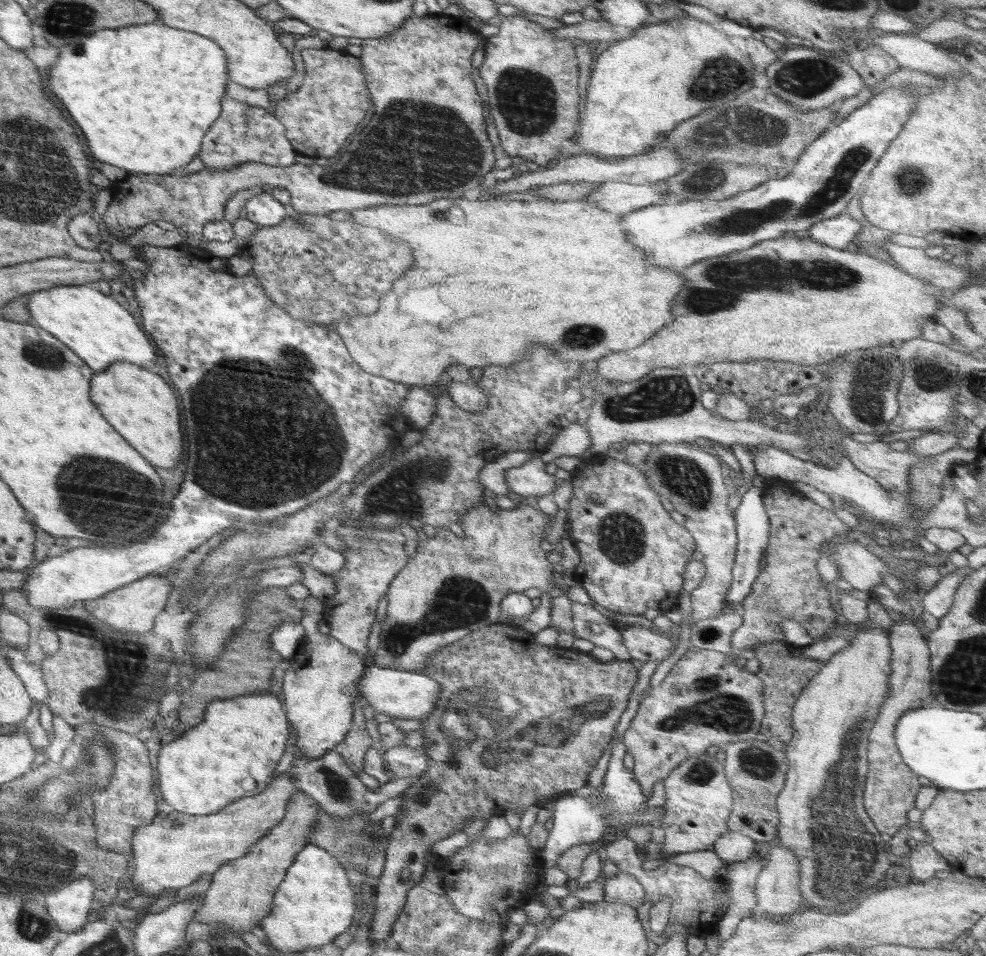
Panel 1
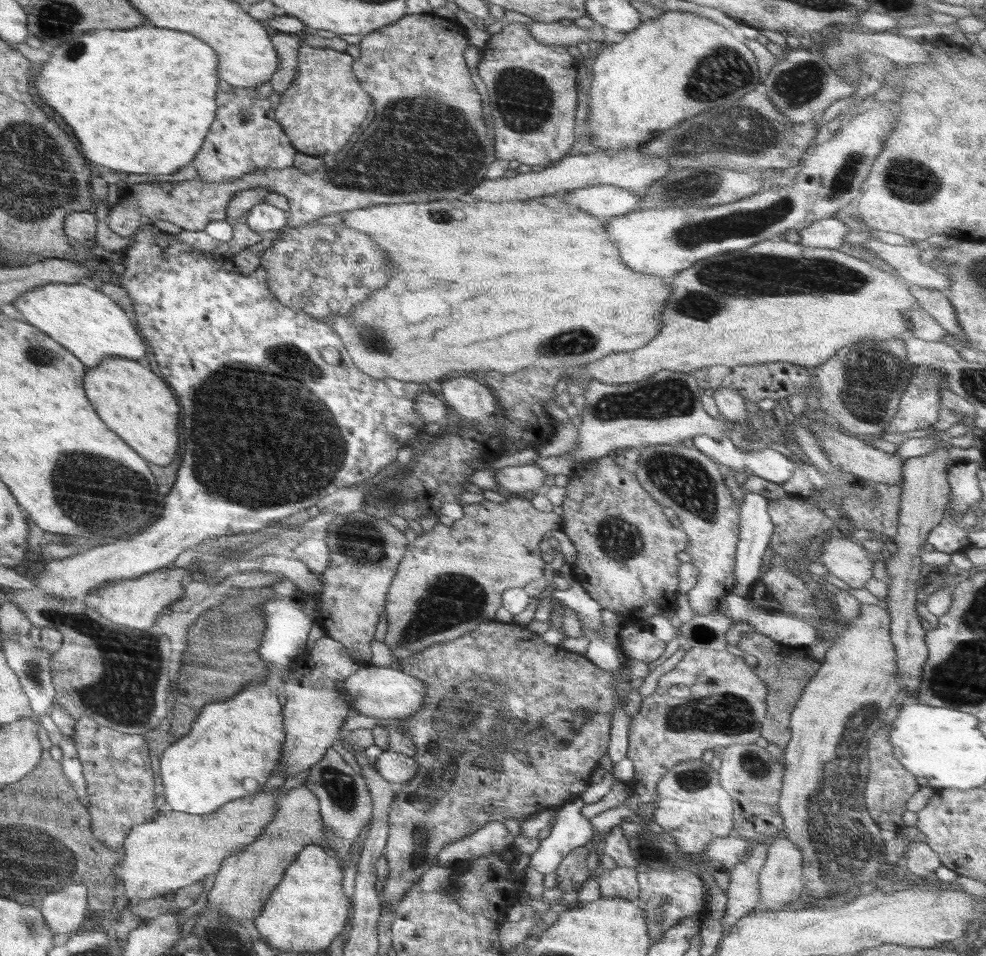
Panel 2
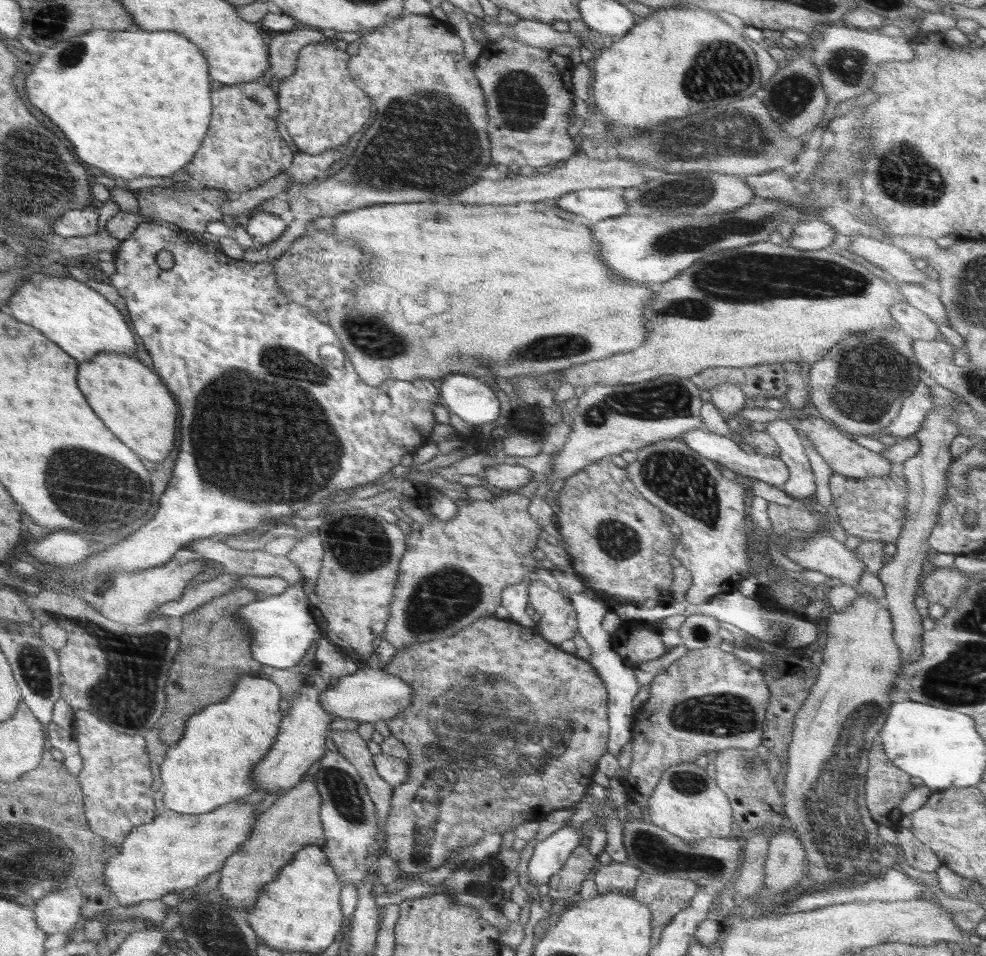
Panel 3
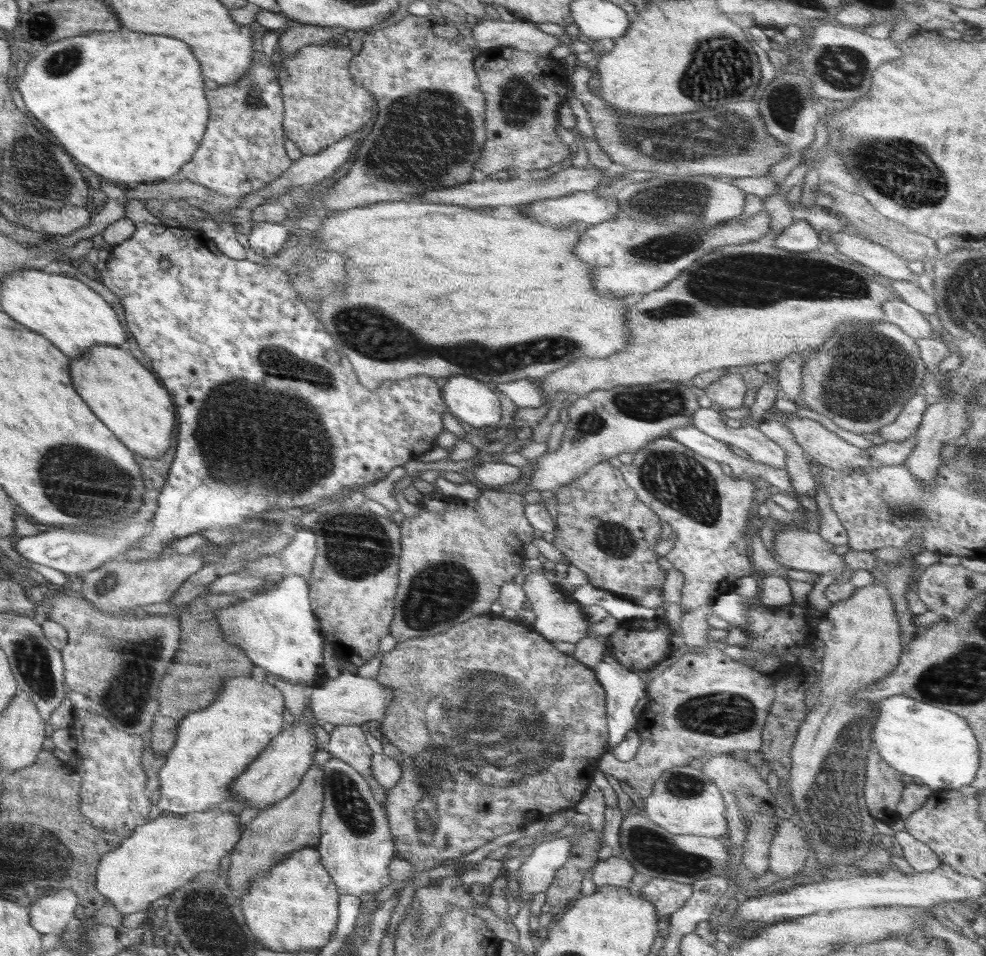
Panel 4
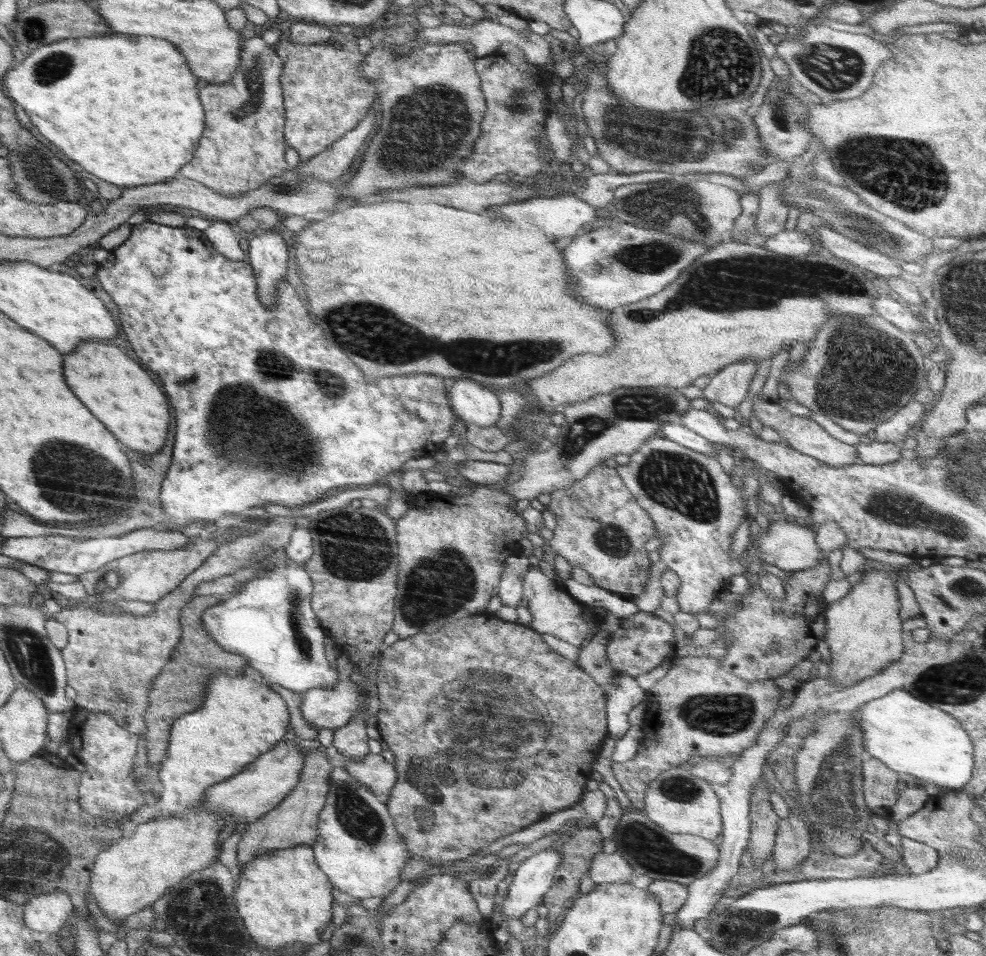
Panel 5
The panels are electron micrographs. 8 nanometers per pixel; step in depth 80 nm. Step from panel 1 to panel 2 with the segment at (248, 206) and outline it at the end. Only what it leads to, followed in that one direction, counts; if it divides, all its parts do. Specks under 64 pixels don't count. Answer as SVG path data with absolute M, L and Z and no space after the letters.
M263 201L247 212L246 224L252 231L265 237L273 234L274 231L284 229L286 221L286 212Z

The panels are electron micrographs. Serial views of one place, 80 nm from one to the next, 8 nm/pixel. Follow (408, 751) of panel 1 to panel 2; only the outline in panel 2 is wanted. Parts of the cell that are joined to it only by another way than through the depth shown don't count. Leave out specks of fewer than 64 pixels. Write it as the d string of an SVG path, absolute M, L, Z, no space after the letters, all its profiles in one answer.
M384 750L378 756L375 766L384 780L395 784L405 784L417 773L418 767L415 757L389 750Z

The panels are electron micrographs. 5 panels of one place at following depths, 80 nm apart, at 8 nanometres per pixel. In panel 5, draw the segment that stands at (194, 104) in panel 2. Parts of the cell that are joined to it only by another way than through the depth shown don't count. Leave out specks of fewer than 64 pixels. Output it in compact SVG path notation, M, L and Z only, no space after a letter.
M110 32L102 36L66 38L48 45L41 44L29 54L30 56L26 60L18 62L14 70L9 70L9 73L5 74L6 91L9 92L9 96L14 99L14 102L18 102L18 105L26 111L32 124L36 126L36 130L44 138L48 138L52 144L56 144L70 160L80 164L86 172L121 188L158 184L172 180L174 175L180 173L182 166L188 164L194 157L196 147L202 132L204 132L206 115L204 115L202 103L198 99L198 77L193 73L188 59L185 58L176 43L170 42L169 39L154 38L153 36Z

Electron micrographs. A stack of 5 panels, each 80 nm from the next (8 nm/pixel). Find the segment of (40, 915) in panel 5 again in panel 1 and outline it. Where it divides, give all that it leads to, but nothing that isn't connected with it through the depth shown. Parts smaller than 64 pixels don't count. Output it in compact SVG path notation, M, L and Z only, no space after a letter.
M86 877L45 896L43 904L62 932L82 930L92 906L94 884Z

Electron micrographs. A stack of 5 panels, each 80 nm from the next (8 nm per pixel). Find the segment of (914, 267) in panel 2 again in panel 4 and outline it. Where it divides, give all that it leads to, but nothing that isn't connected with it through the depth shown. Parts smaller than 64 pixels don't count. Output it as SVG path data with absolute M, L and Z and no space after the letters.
M836 232L830 234L830 240L836 245L837 252L845 254L856 262L876 270L878 274L894 280L908 280L912 272L906 268L906 262L890 249L878 246L874 242L856 238L856 234L847 232Z

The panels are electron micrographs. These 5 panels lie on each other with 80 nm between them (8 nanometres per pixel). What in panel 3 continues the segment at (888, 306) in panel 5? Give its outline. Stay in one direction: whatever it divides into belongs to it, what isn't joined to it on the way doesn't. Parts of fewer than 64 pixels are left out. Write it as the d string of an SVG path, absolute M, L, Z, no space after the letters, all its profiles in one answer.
M910 303L893 304L889 311L898 326L912 340L931 341L941 338L941 336L938 336L939 331L936 328L938 324Z

